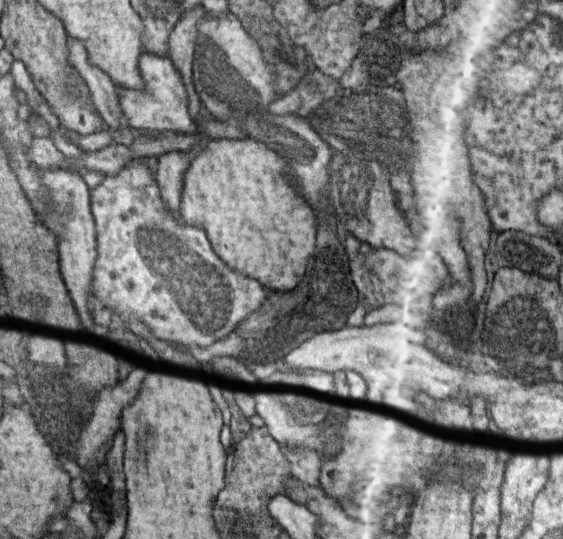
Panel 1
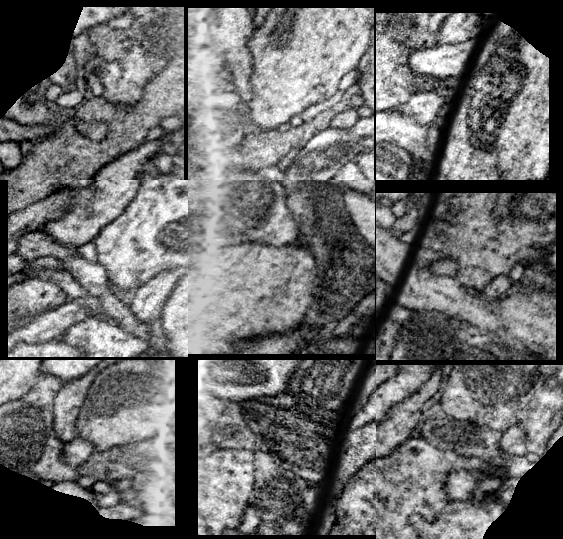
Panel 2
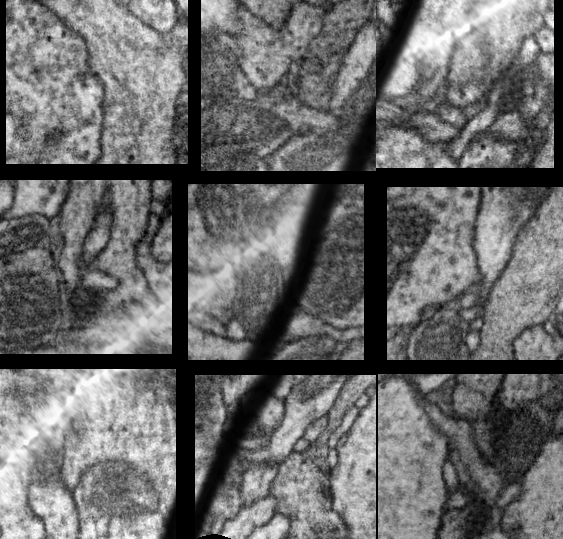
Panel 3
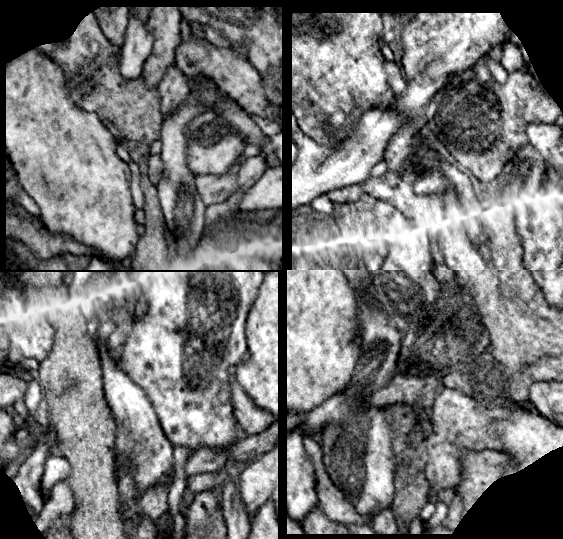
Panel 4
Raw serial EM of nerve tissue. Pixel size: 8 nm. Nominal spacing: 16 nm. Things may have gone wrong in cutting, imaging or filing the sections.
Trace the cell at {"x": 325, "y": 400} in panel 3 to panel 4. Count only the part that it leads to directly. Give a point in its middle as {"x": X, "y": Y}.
{"x": 183, "y": 208}

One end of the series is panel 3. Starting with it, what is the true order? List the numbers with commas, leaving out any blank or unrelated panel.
3, 4, 1, 2

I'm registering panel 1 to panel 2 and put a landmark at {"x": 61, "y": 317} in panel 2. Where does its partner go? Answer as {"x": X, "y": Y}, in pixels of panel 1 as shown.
{"x": 109, "y": 109}

